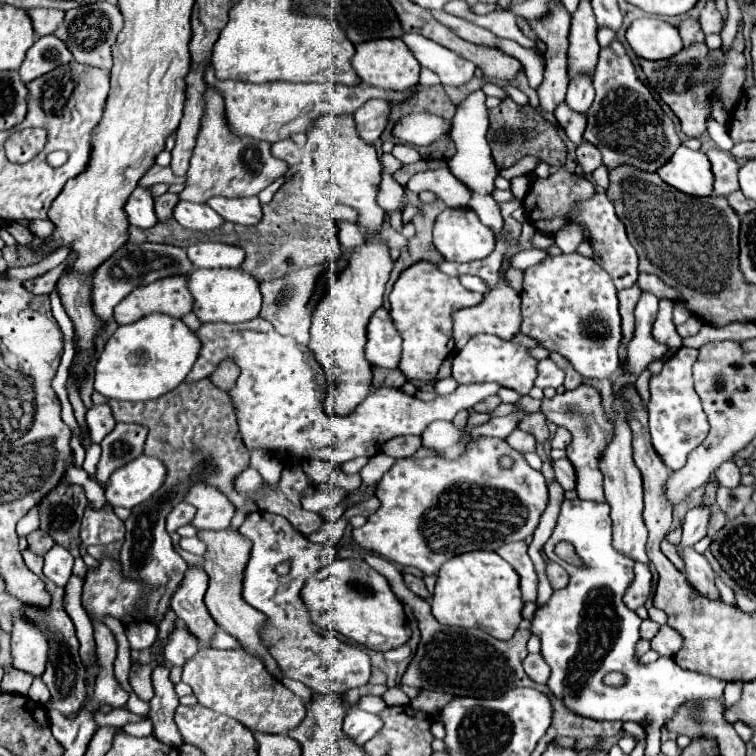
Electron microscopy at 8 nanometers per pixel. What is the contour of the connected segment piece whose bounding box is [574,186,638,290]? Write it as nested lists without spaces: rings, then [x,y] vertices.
[[[596,188],[596,196],[578,204],[578,208],[574,210],[574,220],[582,222],[584,226],[590,228],[592,232],[592,248],[594,248],[594,260],[612,276],[614,284],[618,290],[622,288],[628,288],[630,284],[636,282],[638,278],[638,256],[626,236],[626,230],[624,230],[624,224],[618,220],[616,212],[614,212],[614,206],[612,202],[608,200],[606,196],[606,190],[604,188]]]

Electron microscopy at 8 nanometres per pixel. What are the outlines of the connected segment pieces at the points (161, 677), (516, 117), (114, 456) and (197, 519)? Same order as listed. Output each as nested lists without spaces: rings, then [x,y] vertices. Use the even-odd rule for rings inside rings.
[[[166,664],[154,666],[152,684],[154,698],[150,700],[150,720],[154,722],[154,736],[172,748],[182,746],[182,736],[174,724],[174,710],[178,706],[178,694],[168,678],[170,668]]]
[[[506,98],[500,102],[500,106],[488,110],[488,116],[490,116],[488,144],[492,148],[492,158],[500,170],[510,168],[514,162],[518,162],[524,156],[530,156],[530,154],[538,154],[538,158],[550,166],[564,166],[566,146],[564,146],[562,138],[558,136],[558,128],[552,126],[534,108],[530,108],[530,106],[520,108],[516,102]]]
[[[116,424],[116,428],[100,442],[102,458],[98,462],[96,478],[98,482],[106,484],[110,474],[144,452],[146,442],[146,428],[138,424]]]
[[[194,484],[194,488],[190,488],[184,500],[196,506],[196,516],[190,522],[194,528],[222,530],[230,526],[230,520],[234,516],[234,506],[228,500],[228,496],[224,496],[214,486]]]

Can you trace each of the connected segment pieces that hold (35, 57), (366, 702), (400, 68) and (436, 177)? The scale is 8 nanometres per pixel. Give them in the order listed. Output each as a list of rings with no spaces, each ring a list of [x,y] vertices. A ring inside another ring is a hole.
[[[42,36],[34,42],[34,46],[28,50],[22,66],[20,66],[20,78],[22,82],[30,82],[50,70],[54,70],[56,66],[68,64],[72,60],[70,50],[66,48],[66,44],[62,40],[58,40],[56,36]]]
[[[362,696],[360,700],[358,700],[358,704],[356,706],[348,706],[348,710],[368,710],[369,713],[378,713],[386,707],[386,704],[383,702],[381,697],[376,696]]]
[[[378,38],[356,44],[356,54],[352,56],[352,66],[358,78],[374,88],[382,90],[408,90],[418,84],[420,64],[410,52],[410,48],[402,42],[402,38]]]
[[[448,168],[438,170],[426,170],[420,174],[414,174],[408,182],[408,190],[414,194],[420,194],[422,190],[434,192],[438,198],[444,200],[450,208],[462,208],[470,202],[470,188],[462,184]]]

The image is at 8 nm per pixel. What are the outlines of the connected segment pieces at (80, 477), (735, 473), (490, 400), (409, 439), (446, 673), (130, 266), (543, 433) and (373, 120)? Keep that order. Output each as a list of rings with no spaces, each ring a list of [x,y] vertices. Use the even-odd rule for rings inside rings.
[[[70,466],[70,468],[66,470],[64,480],[66,480],[66,482],[72,482],[72,484],[80,484],[84,490],[86,490],[86,486],[92,482],[92,480],[88,478],[88,474],[86,474],[82,468],[76,468],[76,466]]]
[[[728,460],[726,464],[722,464],[716,470],[716,478],[722,486],[736,488],[736,486],[740,486],[740,468],[734,464],[734,460]]]
[[[494,394],[494,396],[488,396],[486,400],[482,400],[482,402],[478,402],[476,406],[474,406],[474,412],[492,412],[498,404],[500,404],[502,400]]]
[[[396,436],[382,444],[380,452],[392,458],[410,458],[420,448],[420,436]]]
[[[362,550],[360,554],[374,570],[378,570],[382,576],[388,578],[388,584],[390,584],[392,592],[396,594],[396,598],[402,604],[410,606],[410,610],[418,622],[420,644],[418,644],[418,650],[416,650],[408,670],[402,676],[402,684],[414,686],[414,688],[424,688],[424,690],[438,690],[438,692],[446,692],[452,696],[474,696],[474,698],[496,698],[514,686],[530,686],[530,688],[546,692],[546,688],[540,684],[534,684],[522,668],[522,660],[524,660],[522,642],[528,642],[530,630],[518,630],[508,642],[502,642],[482,630],[442,626],[432,616],[430,604],[426,600],[414,596],[414,592],[410,592],[406,588],[400,570],[392,562],[384,560],[382,556],[378,556],[374,552]]]
[[[124,244],[122,250],[118,250],[114,256],[110,256],[110,260],[106,260],[106,264],[102,264],[102,268],[98,268],[98,272],[94,272],[94,312],[102,318],[102,320],[110,320],[114,306],[124,300],[134,288],[138,286],[146,286],[150,282],[168,278],[168,276],[190,276],[194,272],[194,264],[190,262],[186,250],[178,248],[178,246],[170,246],[170,244]]]
[[[534,412],[534,414],[526,414],[522,420],[520,420],[520,424],[518,424],[518,428],[520,430],[526,430],[526,432],[530,432],[534,438],[536,438],[536,442],[544,442],[544,440],[548,440],[548,426],[546,426],[546,418],[542,416],[542,412]]]
[[[370,98],[362,108],[354,112],[358,136],[368,144],[374,144],[380,138],[382,130],[386,128],[388,114],[390,114],[390,104],[386,100]]]

